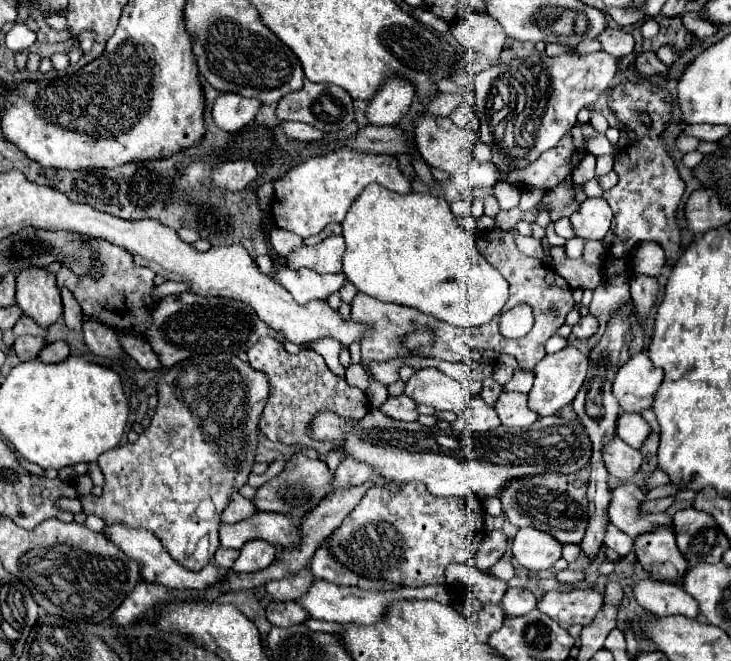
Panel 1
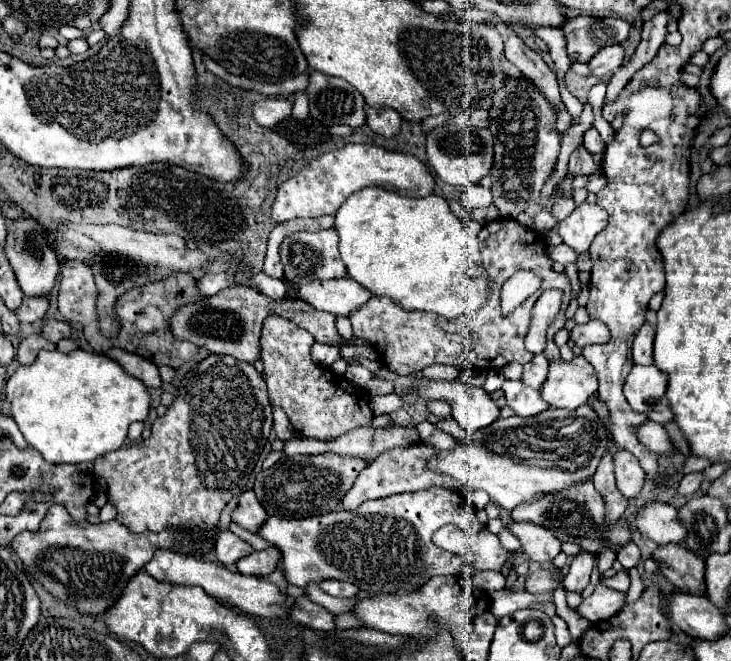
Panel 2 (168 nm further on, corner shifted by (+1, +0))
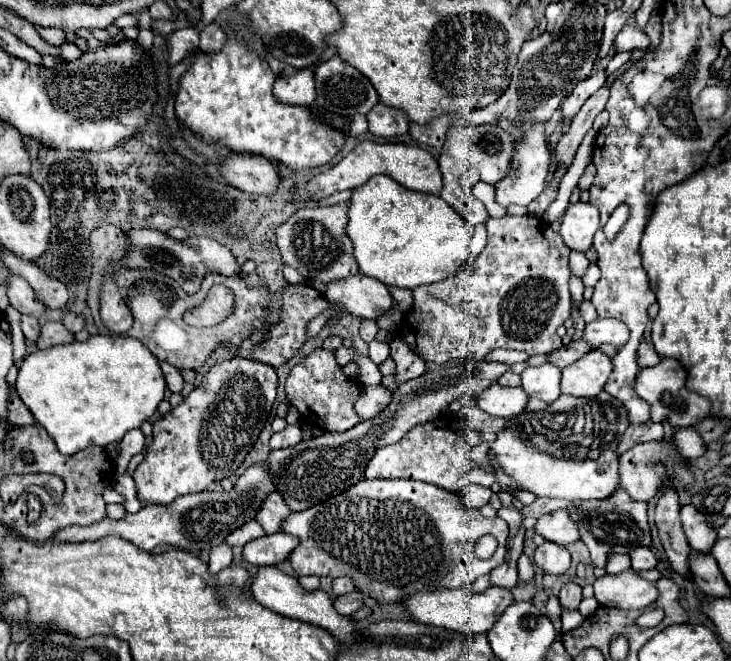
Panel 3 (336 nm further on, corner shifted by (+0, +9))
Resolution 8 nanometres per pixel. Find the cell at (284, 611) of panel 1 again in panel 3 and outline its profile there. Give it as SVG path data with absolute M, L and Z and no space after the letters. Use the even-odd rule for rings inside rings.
M352 591L348 595L340 595L334 599L334 609L346 617L356 613L360 607L362 607L362 593L360 591Z

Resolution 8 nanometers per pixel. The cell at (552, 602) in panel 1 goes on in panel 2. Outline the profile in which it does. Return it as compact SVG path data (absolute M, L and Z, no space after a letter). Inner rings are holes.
M597 584L595 592L583 600L583 604L577 608L577 612L595 624L599 620L607 620L607 618L615 616L623 606L625 606L623 592L617 592L613 588Z

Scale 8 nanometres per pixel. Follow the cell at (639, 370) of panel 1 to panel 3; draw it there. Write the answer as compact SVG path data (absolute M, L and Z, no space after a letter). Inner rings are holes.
M662 359L656 367L644 367L636 375L634 389L636 393L650 405L652 421L664 421L670 427L690 427L708 417L708 399L700 399L700 395L688 391L684 387L686 371L680 367L676 359Z

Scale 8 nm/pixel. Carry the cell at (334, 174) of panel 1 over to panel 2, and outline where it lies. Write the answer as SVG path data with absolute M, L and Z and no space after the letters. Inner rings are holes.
M347 144L339 150L331 150L319 156L309 166L305 166L297 176L284 182L279 187L271 208L272 219L285 222L293 218L335 214L351 194L367 186L379 186L409 198L423 198L433 194L435 178L429 172L429 168L411 154L391 152L373 144Z

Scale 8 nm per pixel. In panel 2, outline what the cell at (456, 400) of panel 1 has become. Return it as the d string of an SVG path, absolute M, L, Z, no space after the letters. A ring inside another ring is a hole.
M423 380L415 384L419 396L427 400L445 400L451 404L453 420L459 422L461 430L475 432L479 428L487 428L499 418L501 408L493 402L493 398L477 386L463 384L461 380L455 382L437 382L437 380Z

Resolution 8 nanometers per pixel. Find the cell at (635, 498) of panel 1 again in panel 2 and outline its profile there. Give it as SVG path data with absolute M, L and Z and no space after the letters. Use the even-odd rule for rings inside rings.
M647 502L645 508L639 510L637 530L659 546L683 544L687 536L687 528L683 528L683 524L679 522L677 510L669 504L659 502Z

